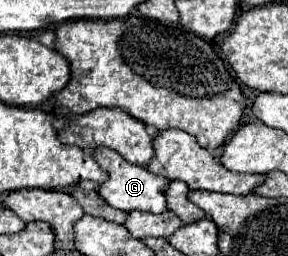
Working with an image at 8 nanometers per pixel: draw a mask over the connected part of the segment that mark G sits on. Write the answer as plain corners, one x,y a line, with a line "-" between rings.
98,147
94,151
94,159
102,165
102,169
108,171
108,179
100,185
98,193
112,207
128,211
128,213
130,211
150,211
150,213
164,213
164,211
168,211
168,207
166,207
166,189
168,189
170,181
166,177
150,173
146,167
132,165
122,155
118,155
116,151
106,149
106,147

